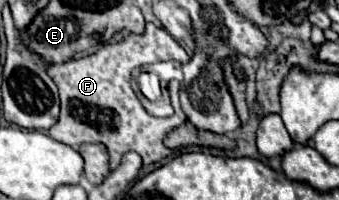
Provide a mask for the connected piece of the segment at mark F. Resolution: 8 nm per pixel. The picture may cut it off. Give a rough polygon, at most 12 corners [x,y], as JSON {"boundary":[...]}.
{"boundary":[[165,28],[49,66],[61,98],[49,136],[103,144],[111,170],[145,166],[187,116],[147,114],[133,68],[189,54]]}

